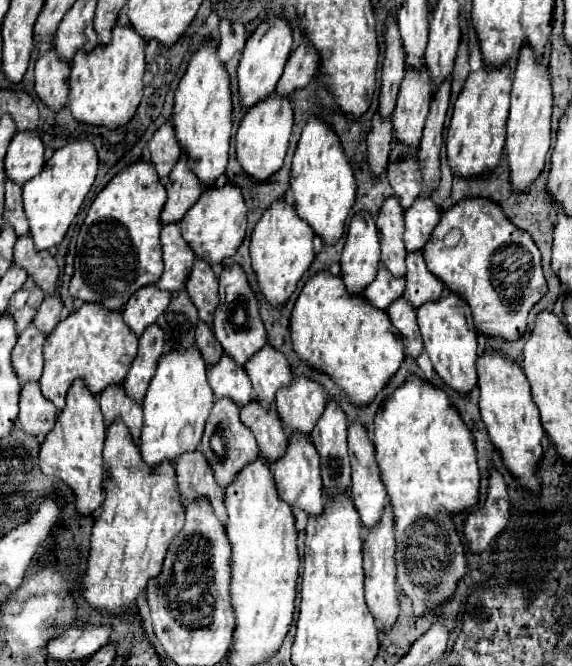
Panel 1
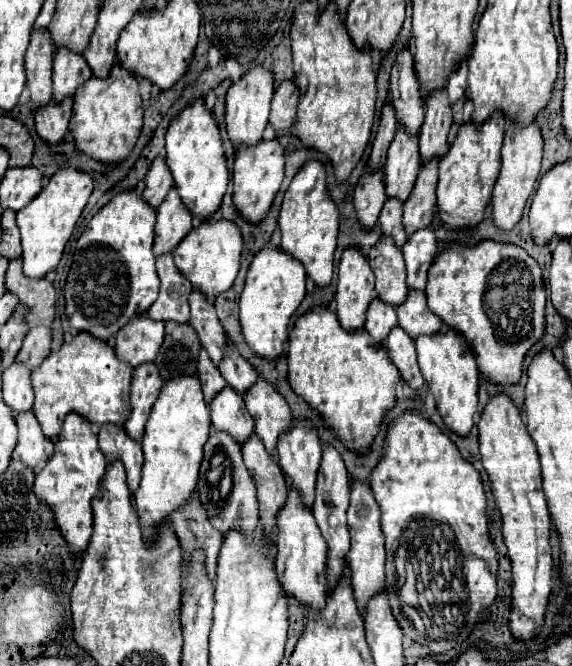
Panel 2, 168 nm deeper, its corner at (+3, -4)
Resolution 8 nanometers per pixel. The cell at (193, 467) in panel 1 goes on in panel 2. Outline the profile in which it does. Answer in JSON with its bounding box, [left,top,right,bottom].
[169,494,223,580]

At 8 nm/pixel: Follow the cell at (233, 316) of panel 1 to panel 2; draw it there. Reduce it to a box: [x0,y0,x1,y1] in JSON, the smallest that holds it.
[219,344,259,396]

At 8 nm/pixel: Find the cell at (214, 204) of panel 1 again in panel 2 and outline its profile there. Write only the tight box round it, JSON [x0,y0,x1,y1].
[173,220,241,298]

